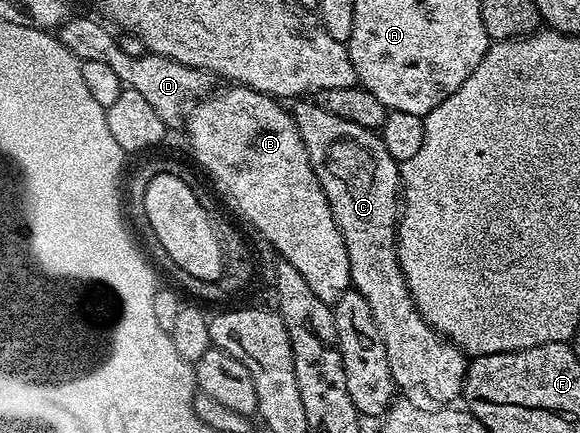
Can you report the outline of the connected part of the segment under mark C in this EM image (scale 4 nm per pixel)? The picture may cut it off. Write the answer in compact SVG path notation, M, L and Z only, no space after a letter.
M296 102L293 116L295 126L299 128L301 141L307 150L313 173L329 201L341 237L345 241L345 249L349 253L351 287L359 291L361 297L365 297L365 301L369 301L373 321L377 321L377 329L385 345L385 357L389 357L389 369L393 381L400 388L420 387L429 398L436 399L436 404L439 405L447 405L455 401L451 399L458 400L463 393L463 379L467 376L468 356L457 344L450 343L448 339L436 333L421 317L421 313L415 308L415 303L411 299L407 279L401 273L399 258L395 252L401 214L400 164L396 163L393 157L389 157L389 149L385 149L385 141L376 132L365 129L361 125L353 125L353 121L333 117L333 113L319 106L318 102Z

